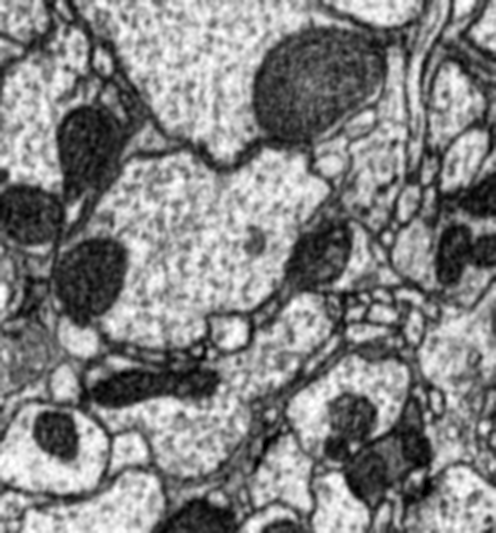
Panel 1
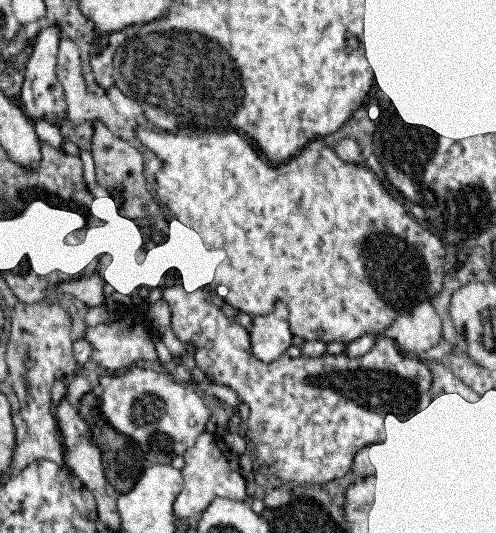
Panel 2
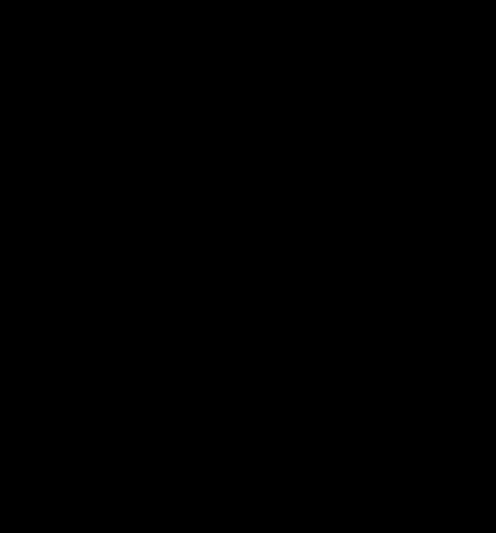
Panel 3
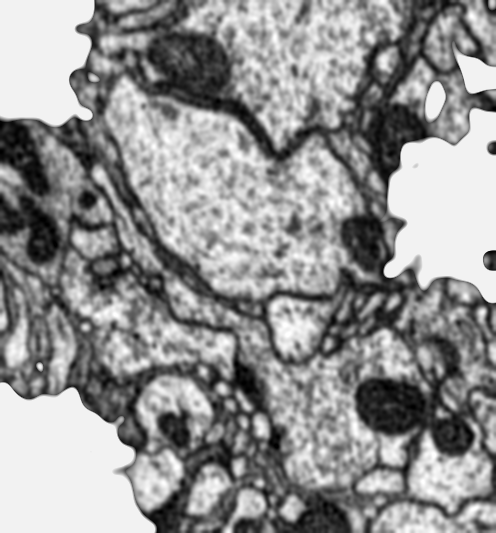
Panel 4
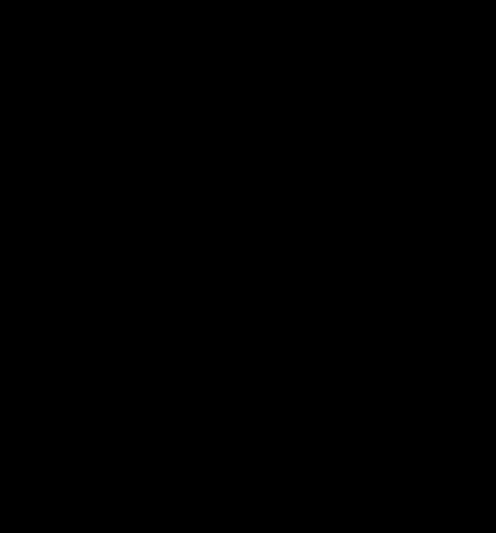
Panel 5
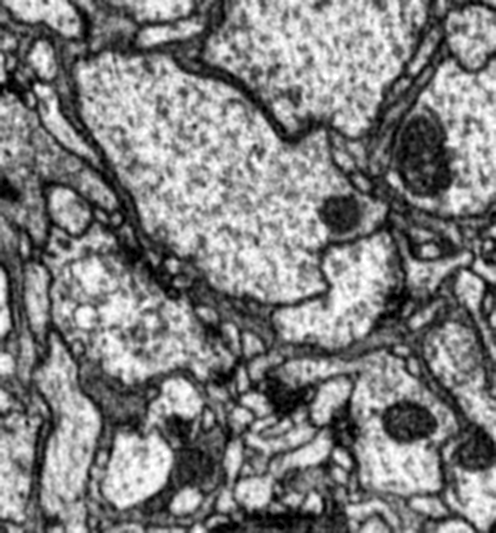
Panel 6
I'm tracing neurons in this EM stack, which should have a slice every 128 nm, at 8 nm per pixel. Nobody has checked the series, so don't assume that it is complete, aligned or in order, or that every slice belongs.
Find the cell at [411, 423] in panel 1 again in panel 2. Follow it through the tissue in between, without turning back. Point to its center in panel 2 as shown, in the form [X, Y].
[123, 461]

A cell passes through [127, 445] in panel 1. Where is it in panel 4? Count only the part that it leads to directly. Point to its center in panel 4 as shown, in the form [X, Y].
[382, 480]

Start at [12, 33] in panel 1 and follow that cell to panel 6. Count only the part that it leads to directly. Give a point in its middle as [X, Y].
[473, 32]

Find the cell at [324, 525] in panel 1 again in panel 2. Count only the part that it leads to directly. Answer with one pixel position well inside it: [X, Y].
[147, 513]

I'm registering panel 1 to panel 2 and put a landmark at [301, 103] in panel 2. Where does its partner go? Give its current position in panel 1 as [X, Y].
[194, 103]

